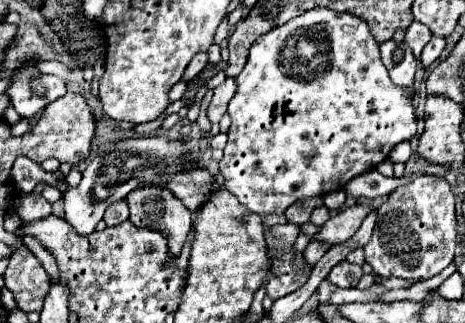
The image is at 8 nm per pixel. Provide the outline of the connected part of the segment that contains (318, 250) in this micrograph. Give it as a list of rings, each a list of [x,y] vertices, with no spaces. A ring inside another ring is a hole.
[[[313,239],[313,241],[307,245],[305,253],[303,253],[303,263],[309,265],[309,267],[313,267],[313,265],[325,255],[327,249],[329,249],[327,243],[321,243],[321,241],[315,241],[315,239]]]

